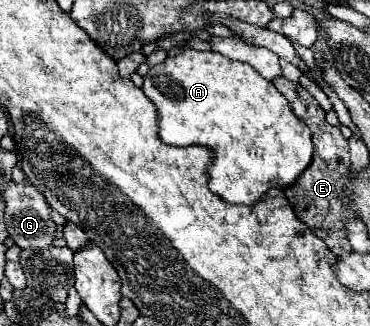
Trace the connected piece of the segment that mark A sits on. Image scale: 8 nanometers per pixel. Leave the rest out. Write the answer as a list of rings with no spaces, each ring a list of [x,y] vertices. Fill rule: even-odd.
[[[193,48],[183,50],[181,54],[167,58],[163,64],[153,66],[149,70],[149,74],[145,76],[145,84],[143,84],[143,92],[147,94],[147,98],[159,108],[159,138],[169,144],[169,146],[205,146],[213,152],[213,162],[207,168],[209,174],[209,190],[213,190],[213,194],[217,194],[221,200],[229,202],[229,204],[255,204],[257,200],[261,200],[261,196],[269,190],[269,188],[289,188],[297,182],[297,178],[303,174],[303,170],[311,164],[313,158],[313,144],[311,144],[311,132],[305,126],[305,122],[301,122],[291,110],[289,104],[285,102],[285,98],[279,94],[279,90],[265,80],[257,70],[253,70],[249,64],[239,62],[239,60],[229,60],[217,52],[199,52]]]

